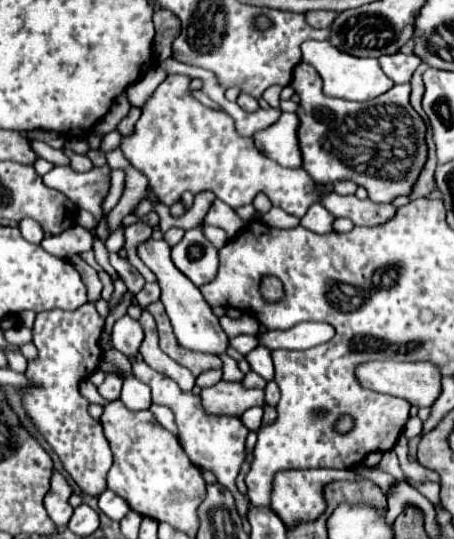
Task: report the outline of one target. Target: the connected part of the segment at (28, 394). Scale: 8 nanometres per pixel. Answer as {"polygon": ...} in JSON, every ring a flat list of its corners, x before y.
{"polygon":[[85,303,81,305,77,311,61,311,61,309,53,309,53,311,41,311,37,313,35,325,33,325,33,343,37,347,37,357,27,361,27,371,25,377,29,379,31,387,21,387,21,401,23,407,27,411,27,415,31,417,33,425,37,427,37,431,43,435,43,439,49,443,49,447,57,453,57,457,63,463,63,469,71,475,71,479,75,481,75,485,91,495,91,497,99,497,105,489,107,489,107,471,111,469,111,461,113,461,113,453,111,447,103,435,103,427,97,419,93,419,89,415,89,401,79,393,79,383,89,379,95,371,99,371,101,363,103,363,103,349,101,349,101,331,103,331,105,319,97,313,93,303]]}

